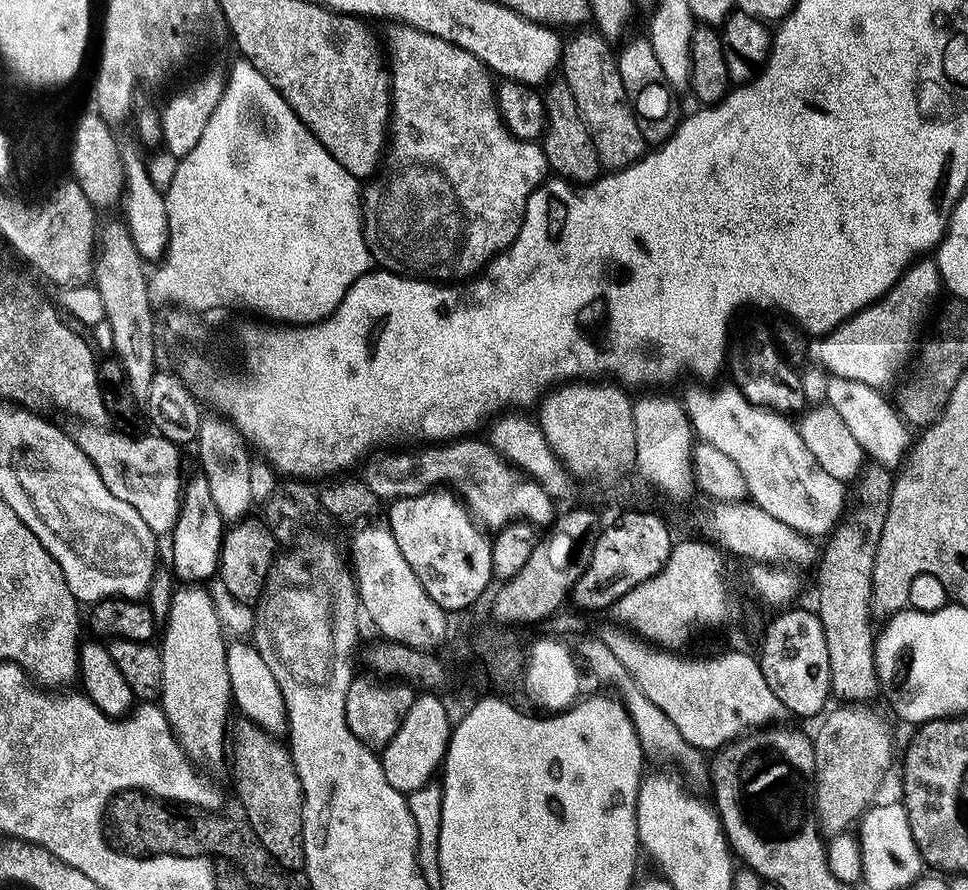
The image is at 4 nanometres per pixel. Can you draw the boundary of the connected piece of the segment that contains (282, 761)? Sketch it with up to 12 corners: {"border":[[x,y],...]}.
{"border":[[233,723],[232,772],[264,846],[274,822],[303,830],[304,792],[288,746]]}

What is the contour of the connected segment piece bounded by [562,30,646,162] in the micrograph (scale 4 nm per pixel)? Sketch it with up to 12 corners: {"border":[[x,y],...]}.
{"border":[[596,30],[563,45],[562,79],[601,161],[646,151],[613,45]]}

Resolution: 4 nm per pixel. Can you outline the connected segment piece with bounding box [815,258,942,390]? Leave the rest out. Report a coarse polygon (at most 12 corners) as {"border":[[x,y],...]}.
{"border":[[917,259],[875,302],[819,337],[832,376],[888,390],[941,291]]}

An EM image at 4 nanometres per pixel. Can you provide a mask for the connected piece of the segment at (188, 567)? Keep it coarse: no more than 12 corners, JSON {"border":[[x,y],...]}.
{"border":[[187,481],[170,540],[178,575],[215,577],[226,520]]}

